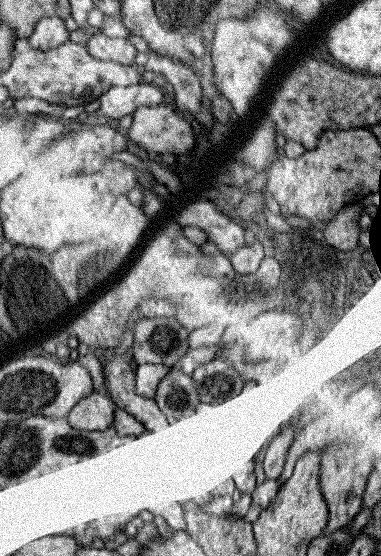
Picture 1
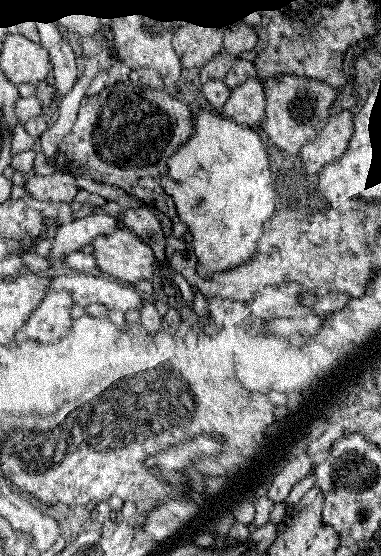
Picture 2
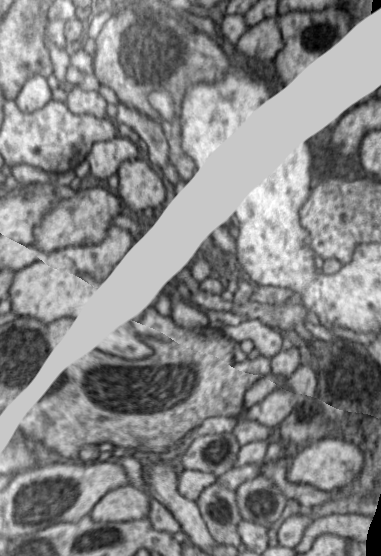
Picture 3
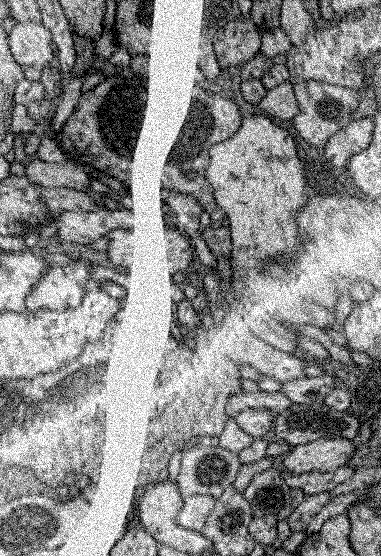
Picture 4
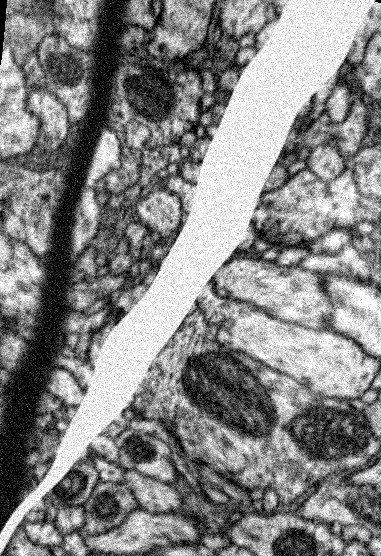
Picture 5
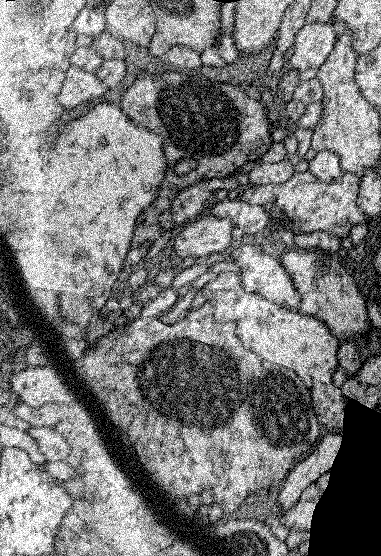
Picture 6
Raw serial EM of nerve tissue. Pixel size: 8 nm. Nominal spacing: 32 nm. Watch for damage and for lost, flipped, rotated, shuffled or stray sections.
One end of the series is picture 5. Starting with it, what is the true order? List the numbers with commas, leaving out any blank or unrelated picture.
5, 3, 1, 6, 4, 2

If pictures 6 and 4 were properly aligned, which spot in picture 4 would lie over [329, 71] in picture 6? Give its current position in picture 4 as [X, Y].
[11, 72]

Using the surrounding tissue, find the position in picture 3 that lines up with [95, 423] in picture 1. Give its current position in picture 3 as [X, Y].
[126, 513]

